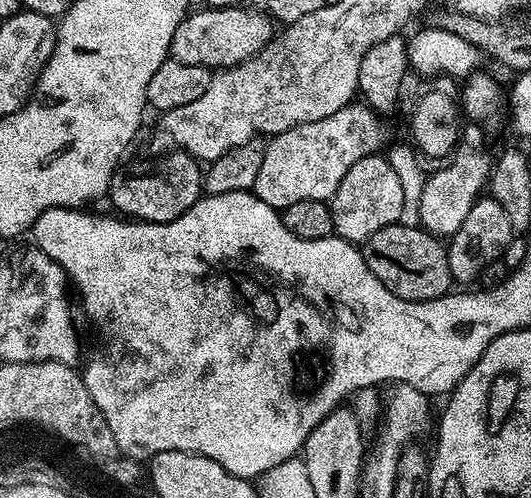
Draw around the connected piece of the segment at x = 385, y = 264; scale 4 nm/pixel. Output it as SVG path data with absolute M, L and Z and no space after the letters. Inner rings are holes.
M405 221L387 225L368 239L363 254L371 273L375 273L395 297L422 303L450 294L454 286L446 244L420 226L408 227Z

